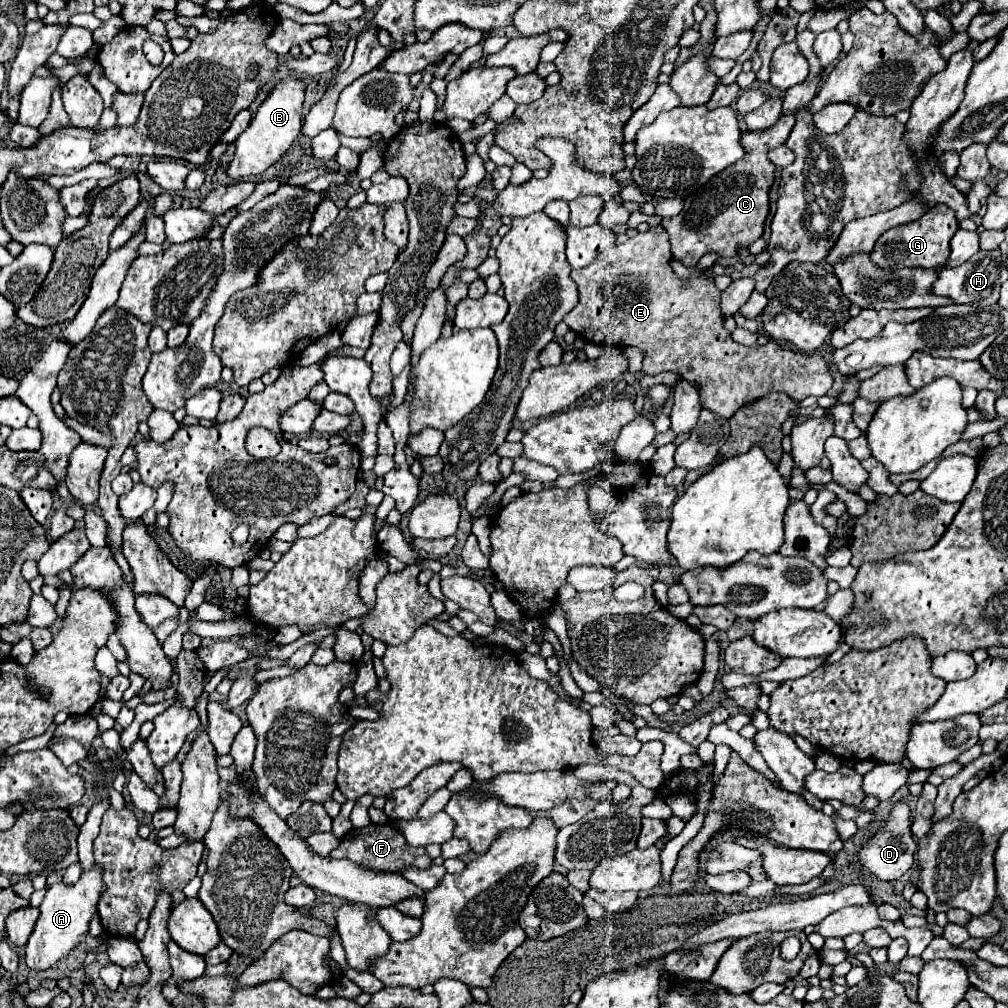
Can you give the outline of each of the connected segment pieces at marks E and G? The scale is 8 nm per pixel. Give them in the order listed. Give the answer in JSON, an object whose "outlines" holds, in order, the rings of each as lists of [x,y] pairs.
{"outlines":[[[[663,226],[649,228],[645,234],[629,238],[625,244],[605,250],[587,268],[571,270],[571,280],[579,288],[579,304],[563,318],[571,330],[593,344],[605,342],[609,346],[635,346],[643,350],[645,374],[655,376],[665,370],[679,374],[699,390],[701,406],[721,418],[731,418],[739,406],[769,392],[785,392],[789,398],[801,402],[807,396],[825,396],[833,386],[829,368],[819,354],[795,352],[773,340],[765,346],[741,346],[733,342],[723,326],[719,310],[721,292],[715,282],[707,280],[703,272],[693,274],[689,280],[679,280],[673,274],[669,266],[669,236]]],[[[937,204],[933,208],[929,208],[919,220],[903,224],[899,228],[891,228],[887,230],[875,244],[871,260],[875,262],[875,266],[879,268],[891,268],[891,270],[901,270],[905,268],[939,268],[947,264],[949,258],[949,242],[953,238],[953,234],[957,232],[957,218],[955,212],[945,206],[945,204]]]]}

